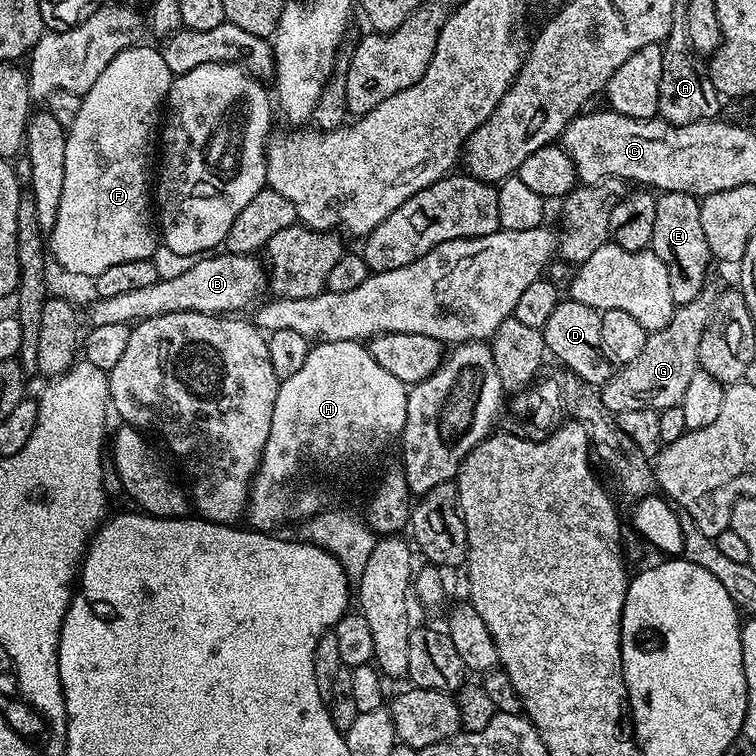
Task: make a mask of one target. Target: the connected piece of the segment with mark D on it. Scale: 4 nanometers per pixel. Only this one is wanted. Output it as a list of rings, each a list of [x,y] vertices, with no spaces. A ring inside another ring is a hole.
[[[571,298],[561,299],[543,326],[544,346],[556,360],[565,364],[571,375],[588,384],[603,386],[614,375],[614,365],[602,354],[602,322],[600,312]]]

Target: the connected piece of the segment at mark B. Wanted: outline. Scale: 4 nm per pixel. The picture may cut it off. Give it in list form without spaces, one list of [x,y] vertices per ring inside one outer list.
[[[204,254],[196,259],[190,270],[182,270],[178,278],[156,280],[154,286],[117,294],[114,298],[97,299],[92,308],[91,327],[111,326],[112,323],[135,325],[171,312],[211,312],[213,314],[236,314],[260,291],[266,288],[266,268],[252,254]]]

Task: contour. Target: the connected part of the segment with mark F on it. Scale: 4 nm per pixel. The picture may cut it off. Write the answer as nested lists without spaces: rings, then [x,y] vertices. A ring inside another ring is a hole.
[[[144,47],[122,50],[122,54],[118,54],[114,62],[98,74],[98,82],[83,93],[78,118],[74,118],[71,128],[67,129],[66,182],[62,182],[58,216],[52,231],[46,236],[51,259],[53,256],[57,265],[64,260],[108,260],[109,266],[115,266],[118,262],[150,260],[157,250],[158,228],[154,223],[154,196],[150,185],[154,180],[158,121],[174,77],[159,47]]]

